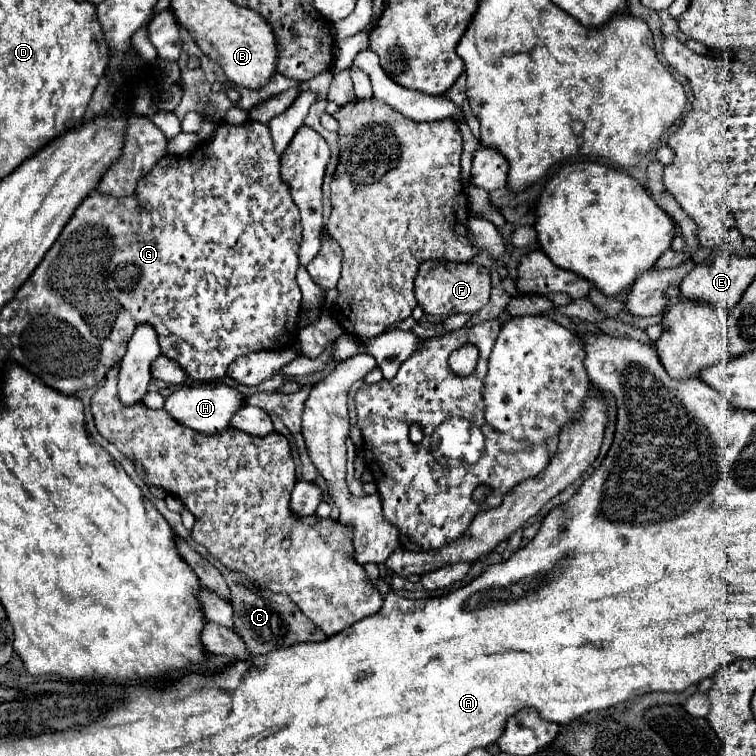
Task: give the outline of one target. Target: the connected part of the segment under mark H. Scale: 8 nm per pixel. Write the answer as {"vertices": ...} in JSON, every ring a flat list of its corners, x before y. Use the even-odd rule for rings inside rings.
{"vertices":[[201,383,183,387,171,393,165,401,165,409,169,415,173,415,173,419,199,433,221,433,229,429,229,419,233,419,233,411,239,411,239,407,245,407,245,397,235,387,225,383]]}

